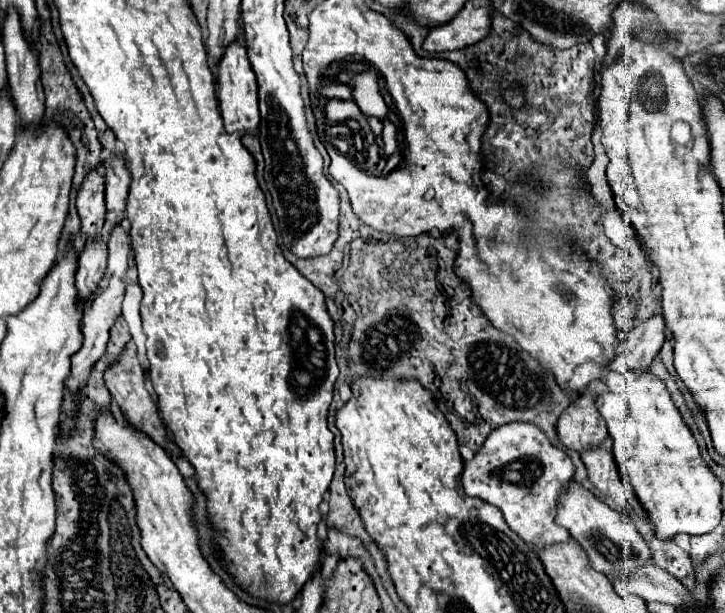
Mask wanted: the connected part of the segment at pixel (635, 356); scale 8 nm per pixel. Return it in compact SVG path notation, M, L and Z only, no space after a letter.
M663 313L645 319L629 333L627 343L633 343L633 349L625 349L619 357L615 357L611 367L615 371L627 369L635 369L637 373L647 371L653 357L659 353L665 337L667 337L667 323Z

